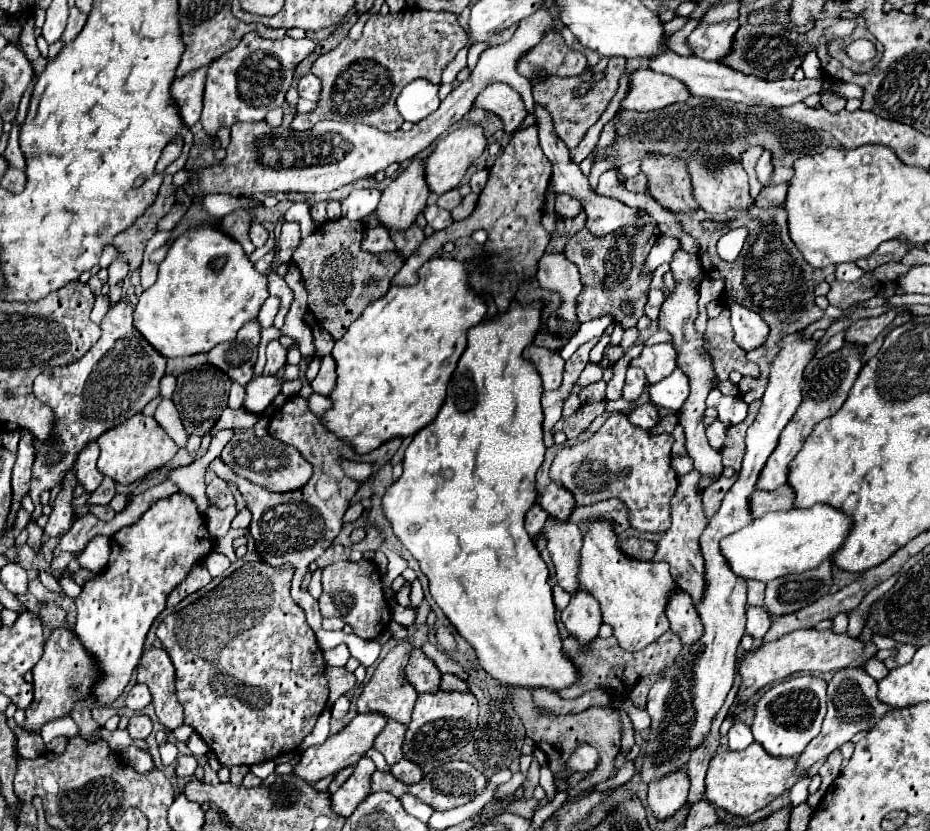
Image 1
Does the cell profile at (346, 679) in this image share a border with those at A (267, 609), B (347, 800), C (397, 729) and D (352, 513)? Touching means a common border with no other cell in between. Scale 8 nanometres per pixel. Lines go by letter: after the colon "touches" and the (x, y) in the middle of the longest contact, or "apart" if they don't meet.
A: touches (327, 686)
B: apart
C: apart
D: apart

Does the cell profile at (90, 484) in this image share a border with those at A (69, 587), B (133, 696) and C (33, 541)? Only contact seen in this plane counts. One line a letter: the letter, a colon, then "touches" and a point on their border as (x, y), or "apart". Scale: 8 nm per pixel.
A: apart
B: apart
C: apart

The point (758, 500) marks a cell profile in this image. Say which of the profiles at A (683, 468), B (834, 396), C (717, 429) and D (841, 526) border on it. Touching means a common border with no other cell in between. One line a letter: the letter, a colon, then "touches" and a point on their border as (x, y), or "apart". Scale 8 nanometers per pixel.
A: apart
B: touches (772, 490)
C: apart
D: touches (774, 511)

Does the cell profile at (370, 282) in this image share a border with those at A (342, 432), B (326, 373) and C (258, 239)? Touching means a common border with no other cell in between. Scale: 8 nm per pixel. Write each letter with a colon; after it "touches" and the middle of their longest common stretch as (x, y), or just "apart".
A: touches (362, 312)
B: apart
C: apart

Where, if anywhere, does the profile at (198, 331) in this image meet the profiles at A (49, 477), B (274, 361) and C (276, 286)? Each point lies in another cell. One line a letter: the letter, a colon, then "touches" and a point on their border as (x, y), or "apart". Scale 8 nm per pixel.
A: touches (144, 336)
B: apart
C: touches (267, 284)

